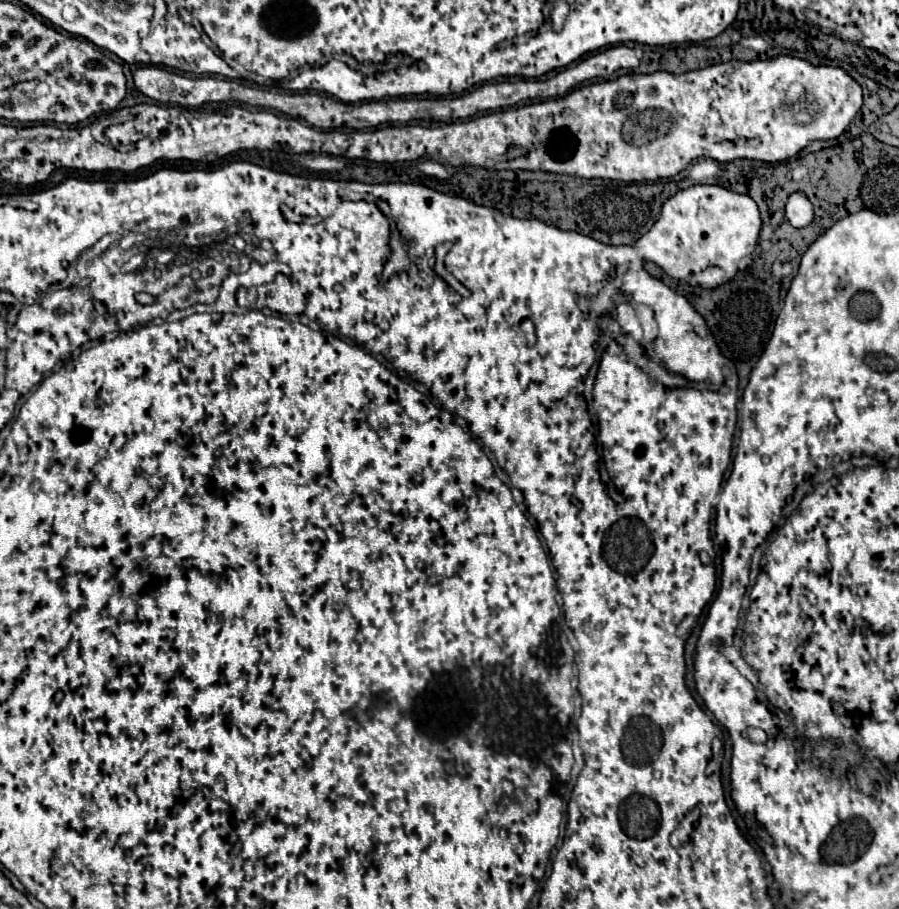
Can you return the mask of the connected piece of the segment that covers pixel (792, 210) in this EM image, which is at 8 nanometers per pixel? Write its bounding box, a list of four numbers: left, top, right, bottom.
[786,193,814,227]

